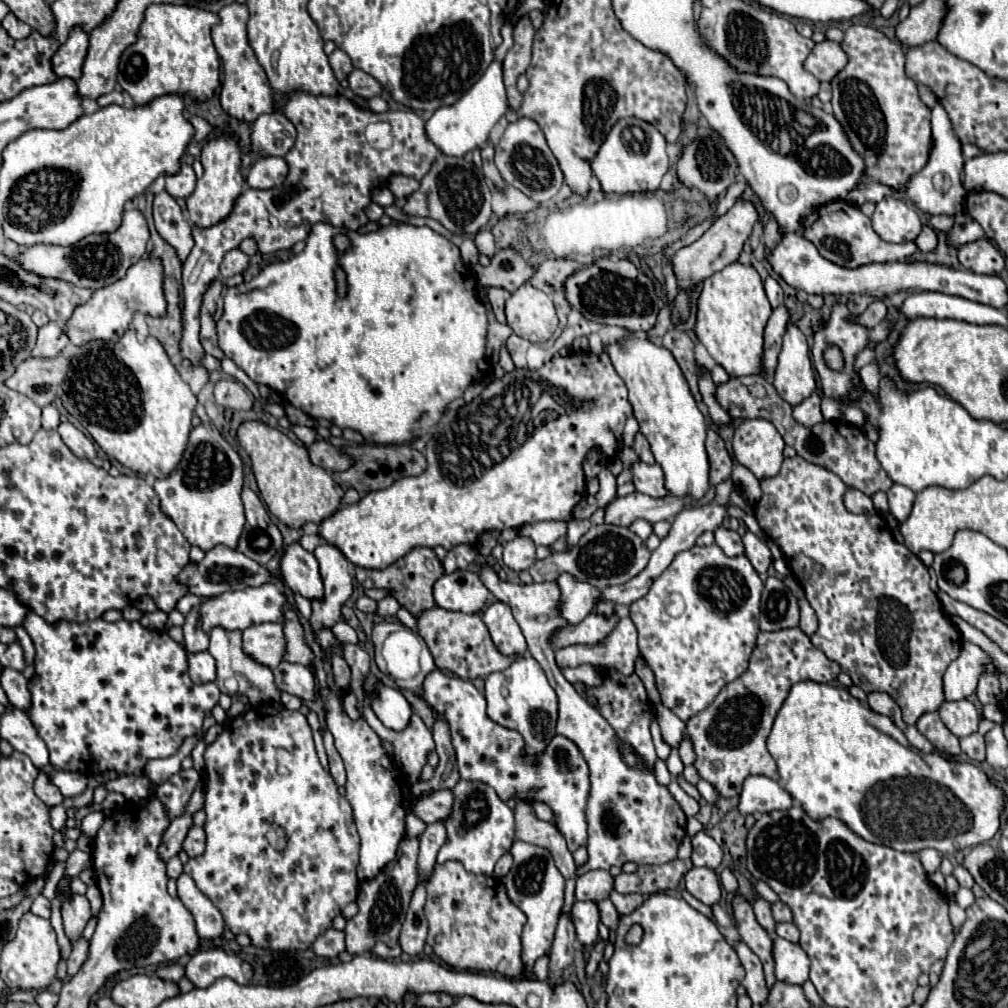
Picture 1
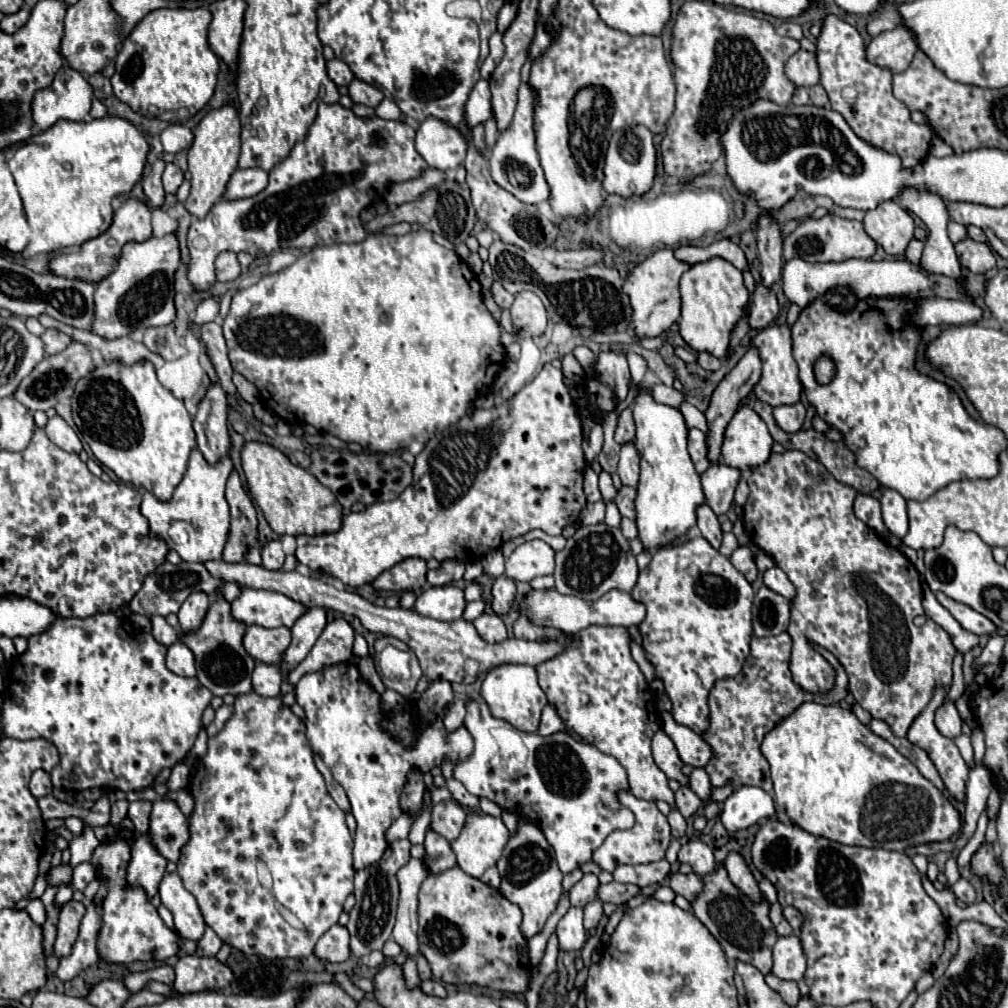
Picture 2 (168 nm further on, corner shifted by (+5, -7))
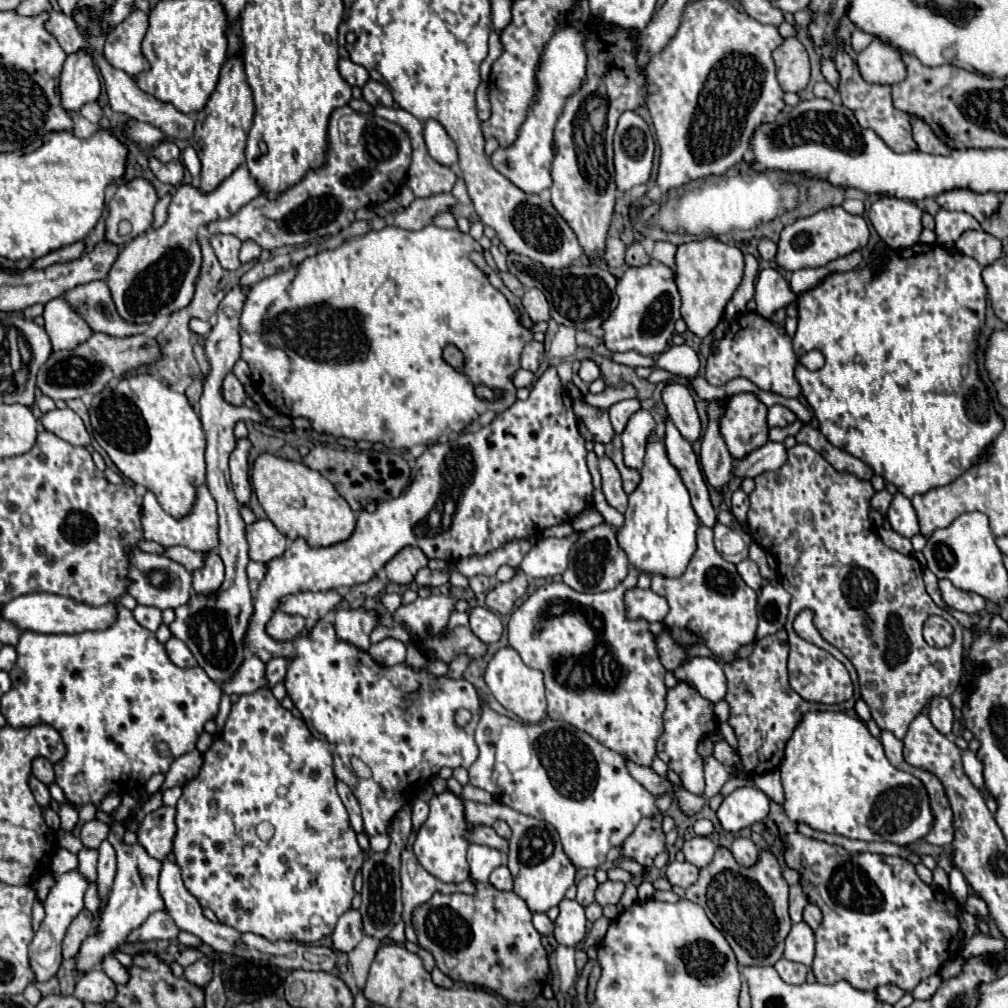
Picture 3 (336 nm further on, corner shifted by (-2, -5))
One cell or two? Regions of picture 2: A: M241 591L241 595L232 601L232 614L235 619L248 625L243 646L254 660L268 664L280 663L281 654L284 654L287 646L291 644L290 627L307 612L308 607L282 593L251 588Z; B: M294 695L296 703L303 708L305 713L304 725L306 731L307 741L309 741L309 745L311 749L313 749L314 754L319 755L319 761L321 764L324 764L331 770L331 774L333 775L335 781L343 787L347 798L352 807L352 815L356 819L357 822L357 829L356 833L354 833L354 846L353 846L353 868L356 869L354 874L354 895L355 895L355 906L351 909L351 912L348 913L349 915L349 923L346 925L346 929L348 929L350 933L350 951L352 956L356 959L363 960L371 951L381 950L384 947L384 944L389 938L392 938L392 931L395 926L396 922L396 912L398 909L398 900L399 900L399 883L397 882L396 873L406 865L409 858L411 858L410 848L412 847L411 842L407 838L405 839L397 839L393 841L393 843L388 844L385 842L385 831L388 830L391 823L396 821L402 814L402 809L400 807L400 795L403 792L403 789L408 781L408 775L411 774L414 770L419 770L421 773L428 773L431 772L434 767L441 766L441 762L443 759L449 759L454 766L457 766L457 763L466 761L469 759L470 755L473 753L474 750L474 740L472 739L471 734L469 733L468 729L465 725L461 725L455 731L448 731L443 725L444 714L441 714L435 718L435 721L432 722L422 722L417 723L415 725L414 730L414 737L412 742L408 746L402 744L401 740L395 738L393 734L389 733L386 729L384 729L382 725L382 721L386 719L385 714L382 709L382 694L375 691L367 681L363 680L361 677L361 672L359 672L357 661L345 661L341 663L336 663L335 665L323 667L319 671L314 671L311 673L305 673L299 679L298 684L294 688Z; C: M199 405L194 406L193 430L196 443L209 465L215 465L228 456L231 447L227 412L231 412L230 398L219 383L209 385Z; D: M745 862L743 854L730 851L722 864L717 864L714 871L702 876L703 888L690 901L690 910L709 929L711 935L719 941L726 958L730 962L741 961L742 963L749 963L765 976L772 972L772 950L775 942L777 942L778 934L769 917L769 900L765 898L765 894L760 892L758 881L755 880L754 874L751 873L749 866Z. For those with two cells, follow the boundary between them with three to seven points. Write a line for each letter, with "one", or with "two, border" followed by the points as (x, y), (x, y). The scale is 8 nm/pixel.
A: two, border (248, 625), (260, 624), (268, 627), (284, 625), (289, 627)
B: two, border (388, 844), (386, 852), (380, 859), (356, 870)
C: one
D: two, border (723, 863), (730, 880), (744, 894), (756, 901), (761, 893)

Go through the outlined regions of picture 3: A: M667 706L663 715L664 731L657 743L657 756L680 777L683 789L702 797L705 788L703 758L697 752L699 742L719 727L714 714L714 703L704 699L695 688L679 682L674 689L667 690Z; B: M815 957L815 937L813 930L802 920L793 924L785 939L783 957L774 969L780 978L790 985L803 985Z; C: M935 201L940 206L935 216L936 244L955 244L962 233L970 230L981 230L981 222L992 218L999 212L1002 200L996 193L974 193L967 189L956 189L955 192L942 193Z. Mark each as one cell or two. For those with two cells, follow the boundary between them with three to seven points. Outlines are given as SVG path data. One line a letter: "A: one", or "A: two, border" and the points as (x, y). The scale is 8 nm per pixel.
A: one
B: two, border (783, 957), (799, 962), (809, 968)
C: two, border (940, 208), (967, 212), (980, 222)

